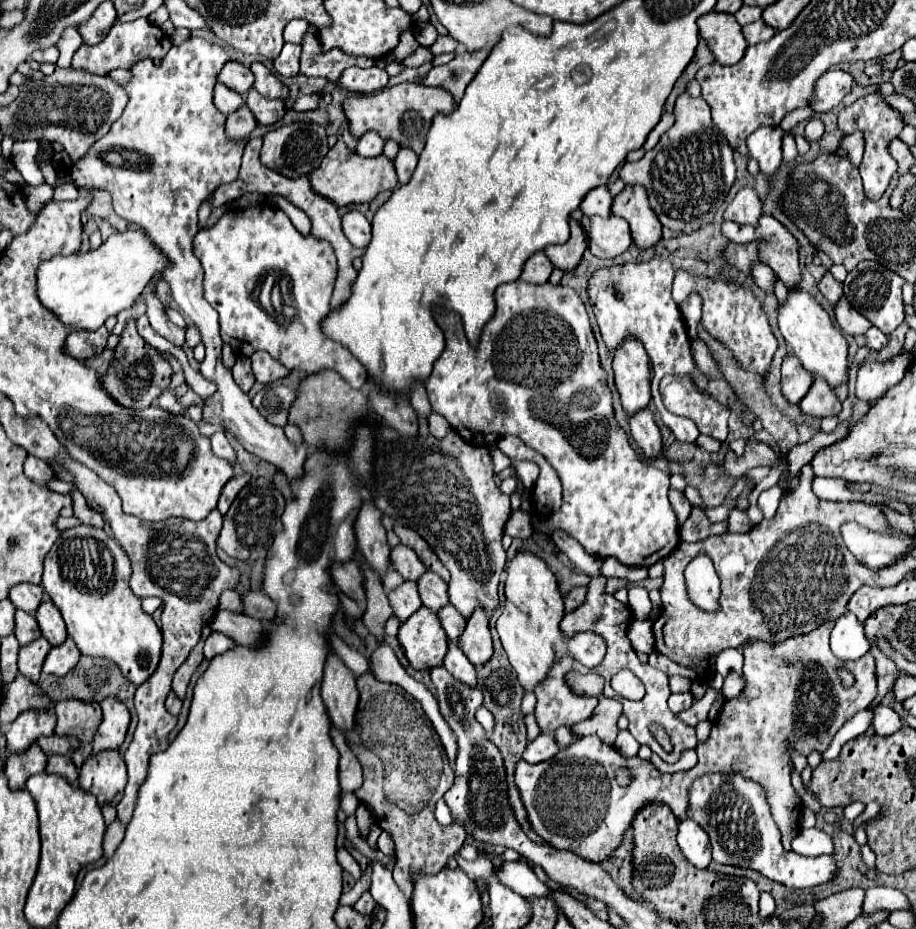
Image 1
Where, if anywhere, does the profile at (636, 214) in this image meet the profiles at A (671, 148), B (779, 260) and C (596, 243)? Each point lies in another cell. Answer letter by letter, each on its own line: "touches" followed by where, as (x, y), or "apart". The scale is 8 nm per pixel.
A: touches (649, 203)
B: apart
C: touches (628, 225)

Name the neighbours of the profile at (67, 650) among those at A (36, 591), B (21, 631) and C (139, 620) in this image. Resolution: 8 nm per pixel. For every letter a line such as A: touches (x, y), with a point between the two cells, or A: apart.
A: apart
B: apart
C: touches (75, 644)

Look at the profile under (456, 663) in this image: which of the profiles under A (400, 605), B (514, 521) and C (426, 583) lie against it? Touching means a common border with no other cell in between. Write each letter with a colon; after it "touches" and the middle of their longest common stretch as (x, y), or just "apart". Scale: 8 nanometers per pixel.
A: apart
B: apart
C: apart

